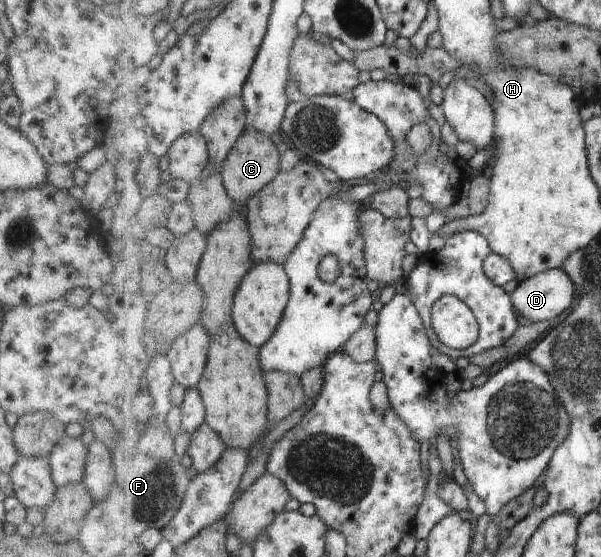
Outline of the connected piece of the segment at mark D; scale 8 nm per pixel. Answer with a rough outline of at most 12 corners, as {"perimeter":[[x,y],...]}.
{"perimeter":[[562,268],[521,280],[511,294],[524,323],[550,322],[576,300]]}

